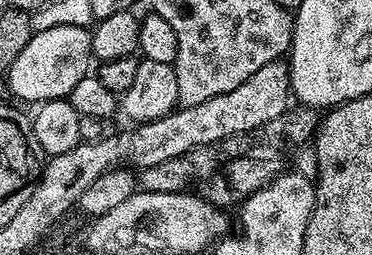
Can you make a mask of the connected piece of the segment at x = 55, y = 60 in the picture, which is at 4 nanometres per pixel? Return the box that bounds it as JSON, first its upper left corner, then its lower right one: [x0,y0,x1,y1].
[18,25,93,104]

